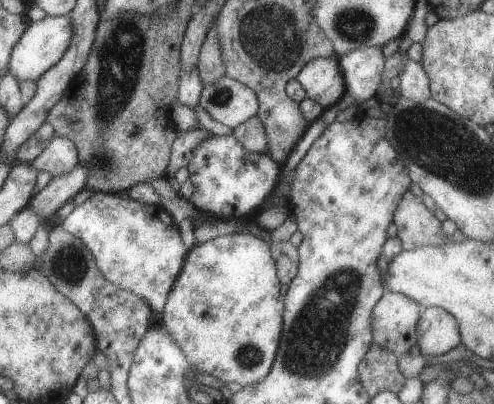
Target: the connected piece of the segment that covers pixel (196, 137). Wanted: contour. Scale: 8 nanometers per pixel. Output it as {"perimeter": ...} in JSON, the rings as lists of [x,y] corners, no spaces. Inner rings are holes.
{"perimeter":[[[199,125],[194,129],[190,129],[190,131],[186,131],[186,133],[180,133],[178,131],[171,146],[170,160],[168,161],[166,169],[165,177],[169,183],[171,182],[171,179],[173,179],[173,174],[180,167],[188,166],[188,163],[192,160],[195,146],[208,140],[209,135],[210,134]]]}

